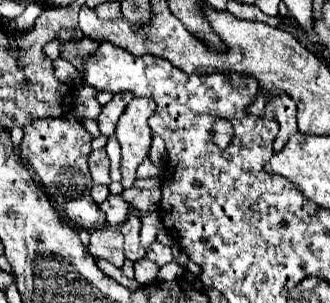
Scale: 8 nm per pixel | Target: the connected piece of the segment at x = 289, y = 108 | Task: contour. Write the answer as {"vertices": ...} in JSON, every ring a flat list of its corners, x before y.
{"vertices":[[261,89,259,95,255,97,251,105,251,113,255,115,265,115,265,117,275,117,279,121,279,135,273,143,275,151,281,151,285,141,297,131,297,121,295,121,295,101,287,93,279,93,277,97,269,99,269,95]]}

